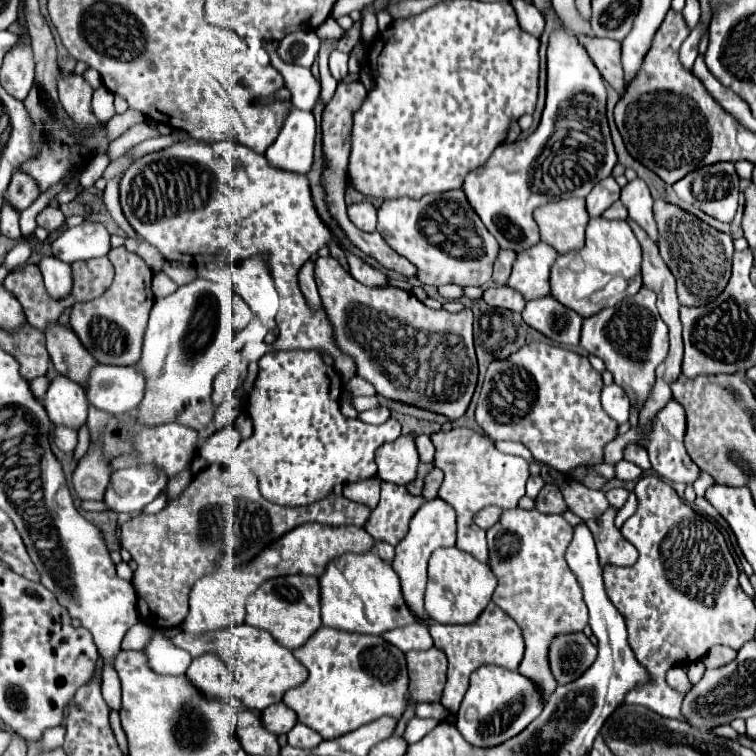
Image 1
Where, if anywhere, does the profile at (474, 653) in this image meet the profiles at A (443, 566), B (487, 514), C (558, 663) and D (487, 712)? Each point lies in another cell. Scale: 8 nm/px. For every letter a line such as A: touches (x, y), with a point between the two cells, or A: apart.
A: touches (462, 623)
B: apart
C: apart
D: touches (474, 671)

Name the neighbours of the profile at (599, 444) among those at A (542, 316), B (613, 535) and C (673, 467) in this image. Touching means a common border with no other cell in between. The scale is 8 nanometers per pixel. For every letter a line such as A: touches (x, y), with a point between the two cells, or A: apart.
A: touches (556, 345)
B: apart
C: touches (605, 446)

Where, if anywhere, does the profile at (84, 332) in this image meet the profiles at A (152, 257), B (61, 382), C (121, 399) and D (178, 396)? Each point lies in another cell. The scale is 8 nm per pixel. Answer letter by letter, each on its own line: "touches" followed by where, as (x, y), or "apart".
A: touches (140, 258)
B: apart
C: touches (116, 365)
D: touches (144, 332)

